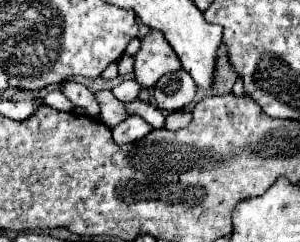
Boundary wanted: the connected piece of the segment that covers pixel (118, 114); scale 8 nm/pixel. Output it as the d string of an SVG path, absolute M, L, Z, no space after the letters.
M109 89L97 91L97 93L95 93L95 99L97 99L99 107L101 107L103 123L107 123L109 127L115 127L117 121L123 121L123 119L127 117L127 113L125 113L125 109L123 109L123 103L117 101Z

